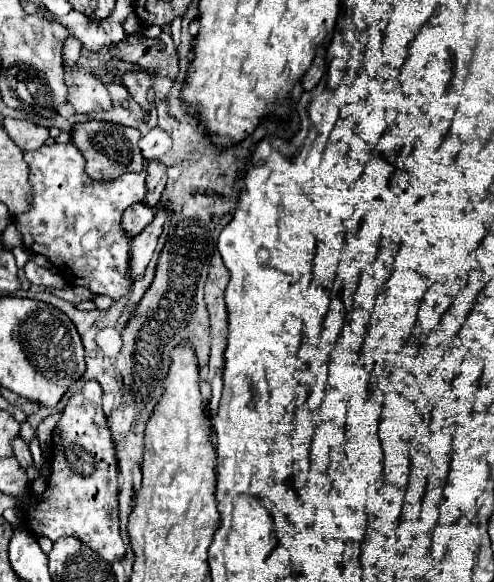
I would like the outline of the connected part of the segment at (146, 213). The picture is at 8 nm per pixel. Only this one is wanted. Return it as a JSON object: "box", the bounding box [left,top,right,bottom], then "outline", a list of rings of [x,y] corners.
{"box":[123,202,155,236],"outline":[[[137,202],[135,206],[129,206],[127,212],[123,214],[123,228],[127,234],[137,236],[153,218],[155,218],[155,208]]]}

